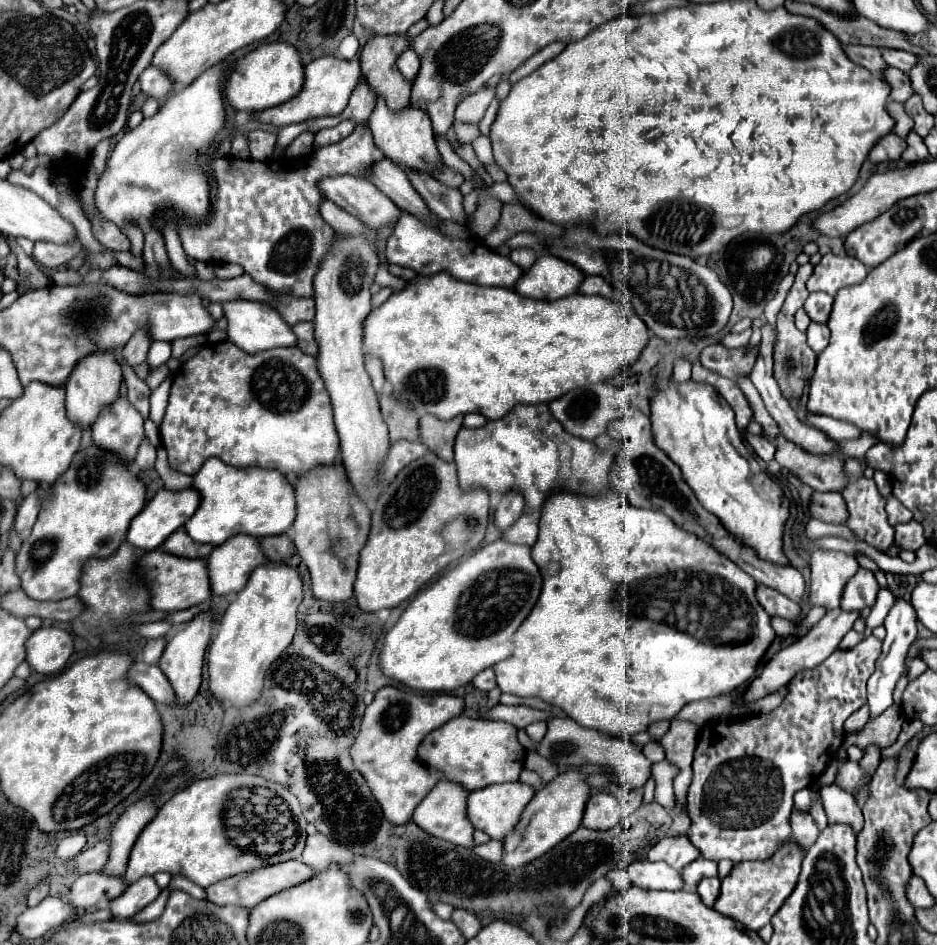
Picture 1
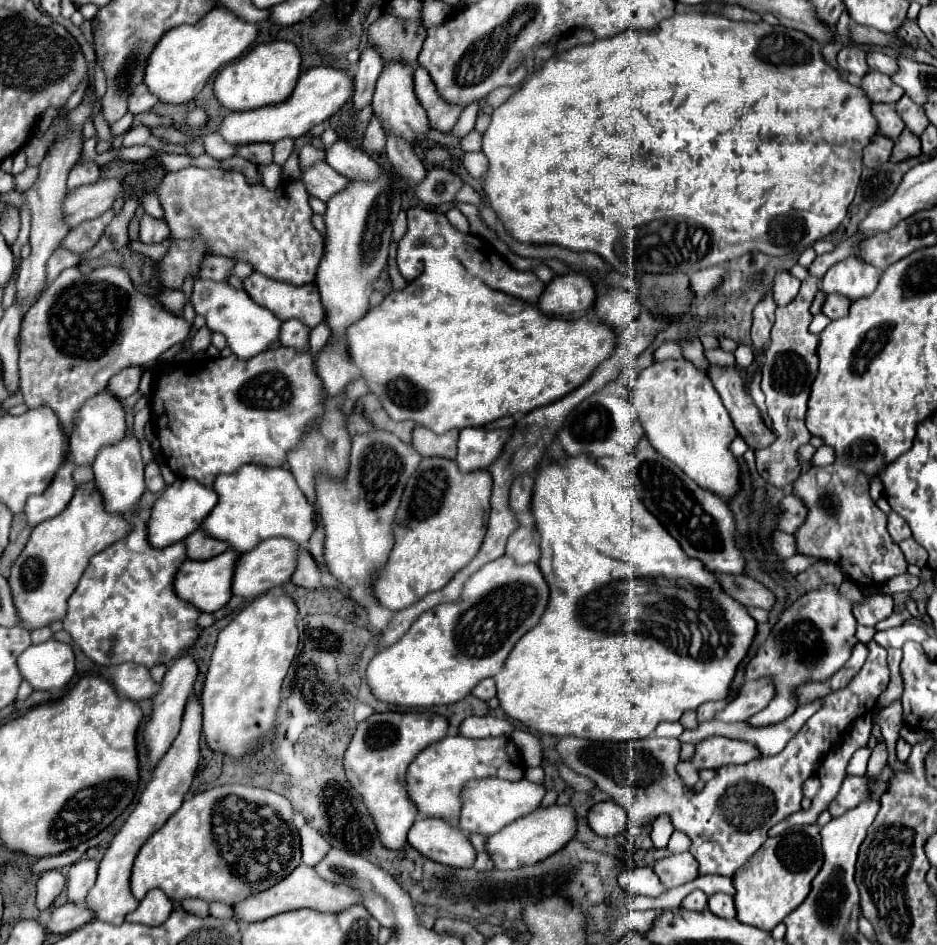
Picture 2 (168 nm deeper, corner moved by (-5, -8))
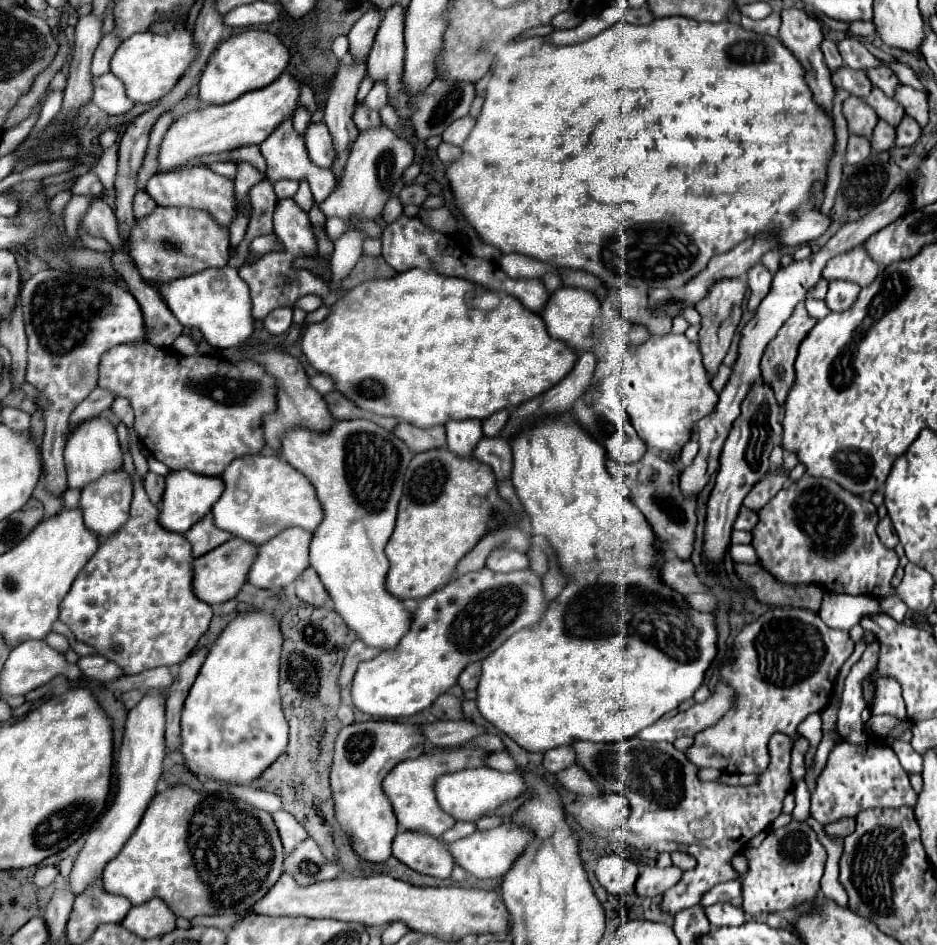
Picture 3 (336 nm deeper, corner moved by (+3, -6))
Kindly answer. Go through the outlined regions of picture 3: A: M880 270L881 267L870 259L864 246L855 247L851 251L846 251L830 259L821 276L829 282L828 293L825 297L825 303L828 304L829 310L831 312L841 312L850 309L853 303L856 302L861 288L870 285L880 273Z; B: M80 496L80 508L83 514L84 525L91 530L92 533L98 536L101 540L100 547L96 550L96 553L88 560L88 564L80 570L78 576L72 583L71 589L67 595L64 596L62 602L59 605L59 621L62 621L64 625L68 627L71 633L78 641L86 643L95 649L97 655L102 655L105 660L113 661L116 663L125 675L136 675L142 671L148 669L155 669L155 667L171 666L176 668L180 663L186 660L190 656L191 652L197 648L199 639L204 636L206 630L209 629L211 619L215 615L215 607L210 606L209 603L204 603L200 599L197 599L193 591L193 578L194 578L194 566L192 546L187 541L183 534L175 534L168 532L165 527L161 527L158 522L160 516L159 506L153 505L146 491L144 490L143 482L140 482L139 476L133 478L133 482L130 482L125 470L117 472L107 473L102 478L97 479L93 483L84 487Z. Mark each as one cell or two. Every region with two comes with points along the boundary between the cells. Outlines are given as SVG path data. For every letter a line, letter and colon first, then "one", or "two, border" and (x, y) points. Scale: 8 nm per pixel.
A: two, border (829, 282), (834, 279), (843, 279), (856, 282), (861, 287)
B: two, border (133, 482), (132, 498), (127, 518), (113, 535), (102, 541)

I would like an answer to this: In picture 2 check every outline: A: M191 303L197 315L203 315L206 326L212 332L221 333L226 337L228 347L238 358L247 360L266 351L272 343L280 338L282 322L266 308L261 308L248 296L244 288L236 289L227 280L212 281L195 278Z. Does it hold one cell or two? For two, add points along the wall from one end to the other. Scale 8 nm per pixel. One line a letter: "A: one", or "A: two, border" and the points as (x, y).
A: one

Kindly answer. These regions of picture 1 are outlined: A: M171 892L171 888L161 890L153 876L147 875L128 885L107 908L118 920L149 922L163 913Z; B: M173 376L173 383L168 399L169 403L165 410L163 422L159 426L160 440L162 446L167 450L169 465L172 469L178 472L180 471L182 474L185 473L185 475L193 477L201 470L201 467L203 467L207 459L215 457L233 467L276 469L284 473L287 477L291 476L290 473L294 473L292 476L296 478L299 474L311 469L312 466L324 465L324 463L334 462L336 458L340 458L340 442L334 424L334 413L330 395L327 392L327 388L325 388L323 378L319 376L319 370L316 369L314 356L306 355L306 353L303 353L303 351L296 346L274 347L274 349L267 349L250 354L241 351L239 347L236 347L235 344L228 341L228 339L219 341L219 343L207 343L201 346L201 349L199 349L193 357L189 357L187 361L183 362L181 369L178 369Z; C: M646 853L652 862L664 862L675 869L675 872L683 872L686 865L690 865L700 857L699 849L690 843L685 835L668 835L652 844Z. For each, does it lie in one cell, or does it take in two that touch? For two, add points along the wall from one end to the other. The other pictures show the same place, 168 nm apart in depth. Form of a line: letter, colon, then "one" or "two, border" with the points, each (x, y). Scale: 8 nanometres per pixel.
A: two, border (162, 890), (154, 900), (130, 919)
B: one
C: one

